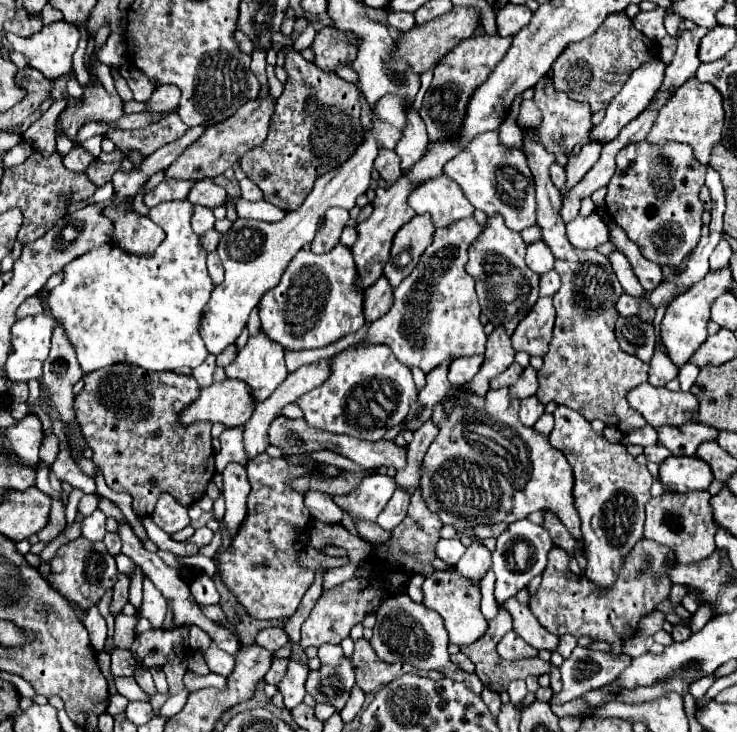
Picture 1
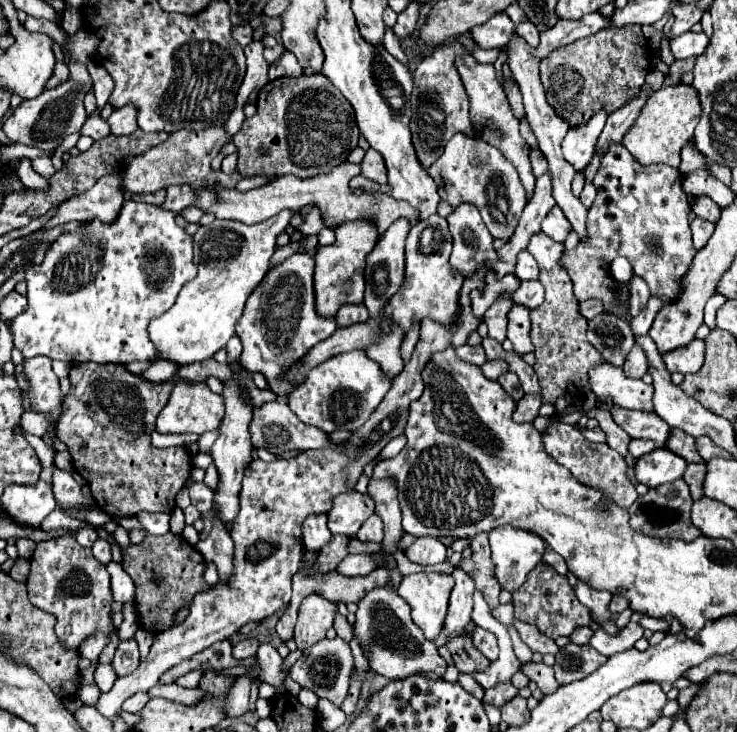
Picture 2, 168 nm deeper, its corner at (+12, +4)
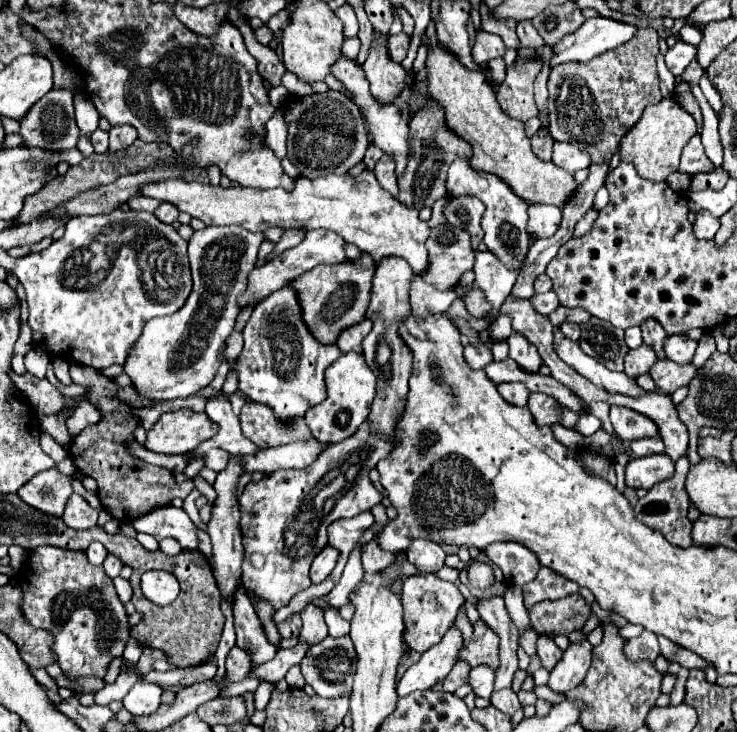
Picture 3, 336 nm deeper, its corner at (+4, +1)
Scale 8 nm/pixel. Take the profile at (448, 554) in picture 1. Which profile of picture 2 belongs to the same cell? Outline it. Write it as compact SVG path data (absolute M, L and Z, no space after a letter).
M420 537L406 549L406 557L420 565L438 565L446 561L446 545L436 537Z

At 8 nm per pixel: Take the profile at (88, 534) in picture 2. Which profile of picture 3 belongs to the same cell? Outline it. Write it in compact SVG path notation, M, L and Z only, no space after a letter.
M92 542L86 550L86 556L88 556L88 562L94 564L94 566L100 566L104 562L104 558L108 556L106 548L100 544L100 542Z

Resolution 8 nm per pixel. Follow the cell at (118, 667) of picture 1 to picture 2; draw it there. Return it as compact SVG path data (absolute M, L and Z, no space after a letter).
M92 681L90 685L80 685L80 691L78 691L77 697L80 697L84 703L94 705L98 701L98 697L100 697L100 689L98 689L96 681Z

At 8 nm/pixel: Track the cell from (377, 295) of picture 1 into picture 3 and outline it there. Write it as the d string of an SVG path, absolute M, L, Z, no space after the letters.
M366 318L360 324L340 332L336 346L340 348L340 352L356 352L356 354L360 354L362 352L362 340L370 330L372 330L372 322Z

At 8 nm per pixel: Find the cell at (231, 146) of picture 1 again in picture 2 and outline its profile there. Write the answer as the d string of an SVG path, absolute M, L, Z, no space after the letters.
M208 127L204 131L180 129L168 137L166 143L148 149L140 157L134 157L124 169L124 191L132 193L154 193L170 185L192 185L204 179L212 169L210 161L220 153L222 145L230 143L232 137L224 127Z

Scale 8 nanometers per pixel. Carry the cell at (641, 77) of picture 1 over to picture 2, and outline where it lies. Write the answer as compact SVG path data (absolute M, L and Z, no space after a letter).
M600 109L588 123L576 125L564 137L562 153L564 153L564 159L570 165L574 165L574 169L582 169L592 159L598 135L602 133L606 119L608 119L608 113L604 109Z

